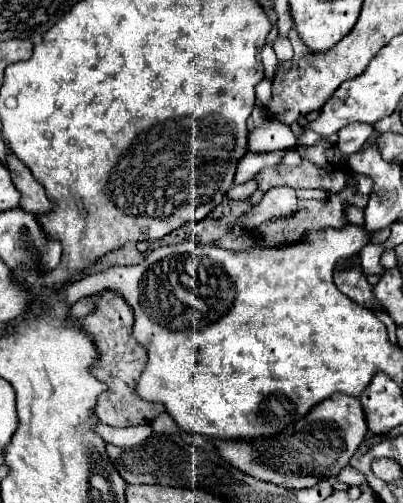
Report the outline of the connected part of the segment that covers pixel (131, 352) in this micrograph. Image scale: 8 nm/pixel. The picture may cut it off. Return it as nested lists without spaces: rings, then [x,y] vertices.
[[[101,290],[93,296],[95,310],[79,320],[79,328],[89,334],[97,346],[97,360],[91,366],[91,374],[107,384],[107,390],[99,396],[95,406],[95,416],[109,426],[133,426],[133,424],[149,424],[159,414],[165,412],[163,404],[145,402],[135,392],[133,386],[141,376],[147,364],[147,350],[133,338],[133,308],[115,292],[115,290]]]

